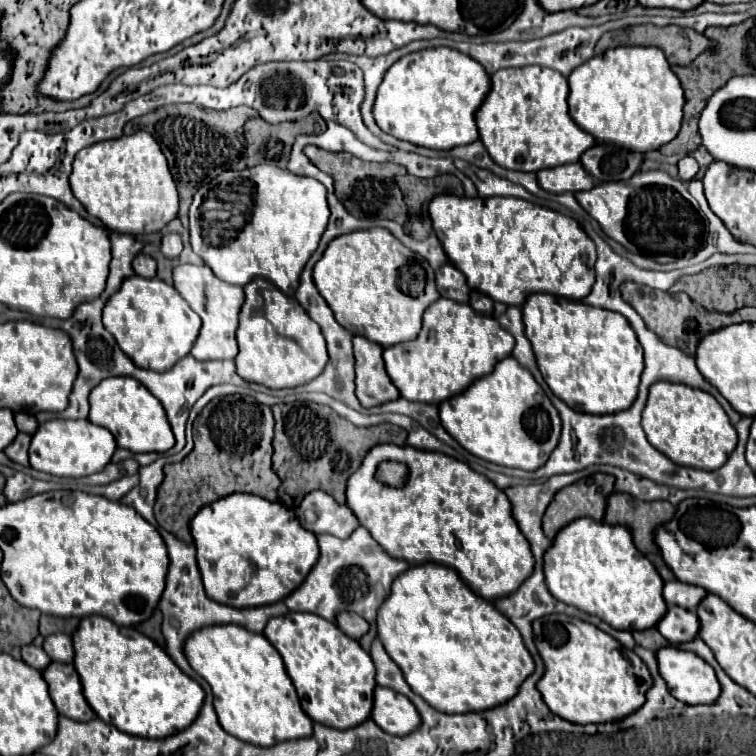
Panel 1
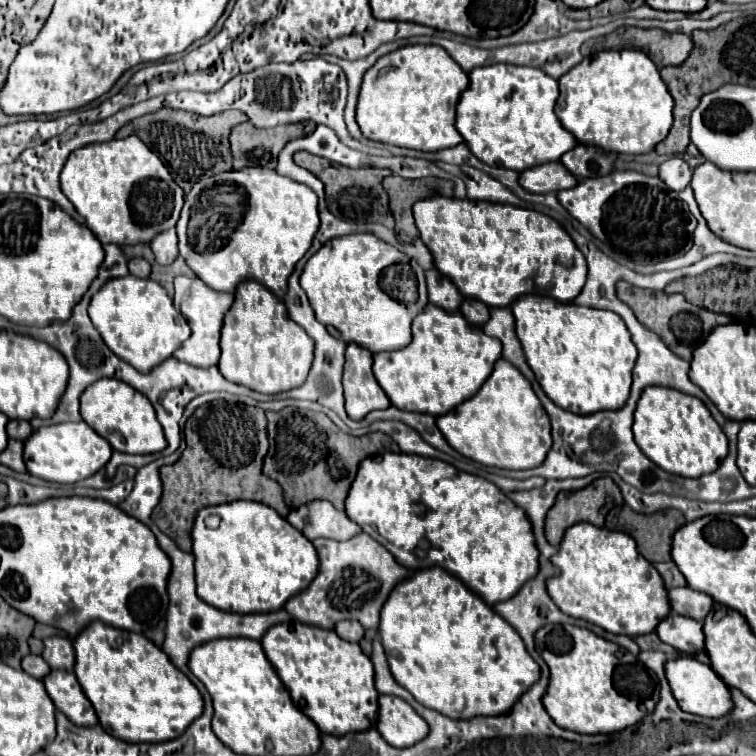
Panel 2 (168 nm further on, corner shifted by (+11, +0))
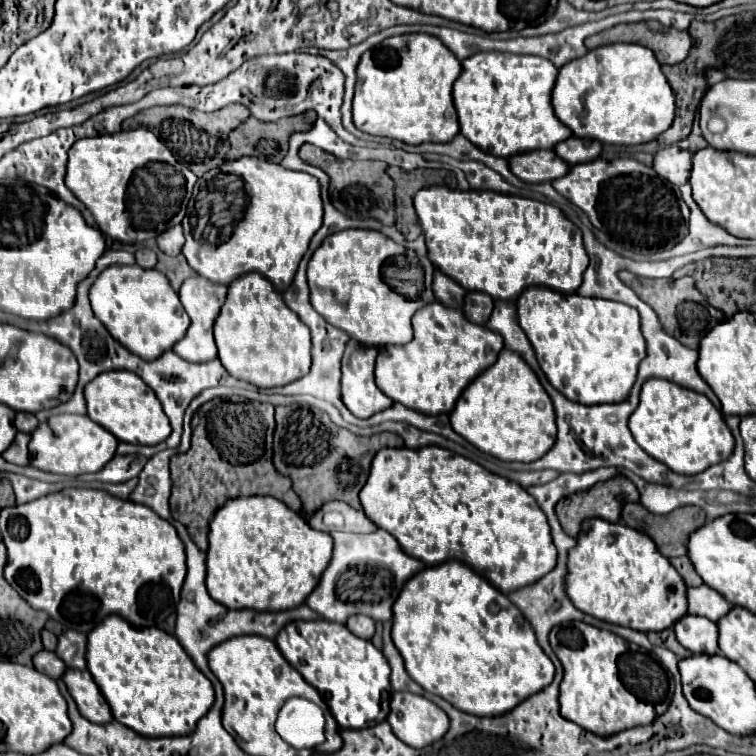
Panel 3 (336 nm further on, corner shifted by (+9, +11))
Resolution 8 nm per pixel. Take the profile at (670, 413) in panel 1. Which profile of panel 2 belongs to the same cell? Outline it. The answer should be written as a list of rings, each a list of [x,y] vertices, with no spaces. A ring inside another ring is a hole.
[[[666,386],[644,388],[632,424],[634,440],[640,450],[662,470],[698,478],[710,474],[720,466],[720,460],[728,454],[728,438],[724,436],[718,422],[712,418],[706,404],[694,396],[678,392]],[[682,468],[706,468],[706,470],[682,470]]]

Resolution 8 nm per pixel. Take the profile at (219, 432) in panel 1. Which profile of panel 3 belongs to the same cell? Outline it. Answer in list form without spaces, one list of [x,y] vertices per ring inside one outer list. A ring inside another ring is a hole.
[[[242,397],[214,399],[208,401],[192,417],[192,447],[184,455],[174,455],[170,461],[172,473],[172,497],[170,509],[172,517],[186,525],[192,541],[206,551],[208,549],[208,531],[214,513],[224,507],[230,499],[248,497],[248,495],[270,495],[284,501],[292,511],[300,511],[302,503],[292,489],[292,481],[280,475],[272,467],[272,437],[274,437],[274,407],[270,403],[248,401]]]

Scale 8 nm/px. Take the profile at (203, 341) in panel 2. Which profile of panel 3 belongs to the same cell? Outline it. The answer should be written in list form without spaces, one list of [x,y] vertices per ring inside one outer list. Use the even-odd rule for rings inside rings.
[[[200,275],[190,277],[190,279],[186,279],[182,283],[182,287],[180,287],[180,301],[182,301],[186,313],[190,315],[192,323],[190,323],[186,335],[172,347],[176,355],[180,355],[182,359],[190,363],[202,363],[216,359],[216,343],[214,343],[214,337],[212,337],[212,325],[214,325],[214,319],[220,313],[220,307],[224,305],[226,289],[228,289],[226,285],[218,285],[218,283],[206,281]]]

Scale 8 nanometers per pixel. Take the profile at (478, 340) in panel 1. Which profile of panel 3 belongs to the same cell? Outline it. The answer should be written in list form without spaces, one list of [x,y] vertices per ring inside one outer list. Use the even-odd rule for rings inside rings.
[[[438,301],[422,307],[412,317],[412,329],[414,339],[408,345],[388,345],[378,351],[376,385],[392,401],[424,415],[450,413],[460,393],[474,381],[474,377],[494,365],[504,347],[498,333],[466,321],[462,311],[446,309]]]

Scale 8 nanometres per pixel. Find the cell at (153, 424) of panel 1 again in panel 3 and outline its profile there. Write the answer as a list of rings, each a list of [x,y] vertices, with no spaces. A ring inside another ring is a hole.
[[[116,369],[100,373],[84,389],[88,417],[108,429],[118,441],[134,445],[158,445],[168,439],[170,423],[154,391],[132,371]]]

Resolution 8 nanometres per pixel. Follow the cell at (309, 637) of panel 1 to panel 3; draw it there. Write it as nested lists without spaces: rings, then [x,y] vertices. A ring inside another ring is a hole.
[[[292,621],[276,637],[288,663],[318,689],[342,729],[366,729],[390,713],[390,665],[370,641],[356,637],[346,625],[330,621]]]

